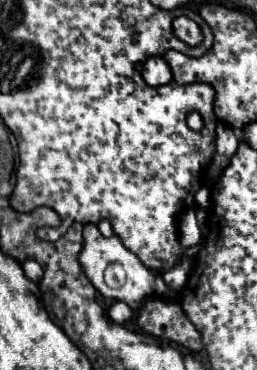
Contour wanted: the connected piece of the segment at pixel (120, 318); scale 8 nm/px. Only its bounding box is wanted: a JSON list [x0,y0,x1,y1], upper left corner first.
[108,302,134,324]

